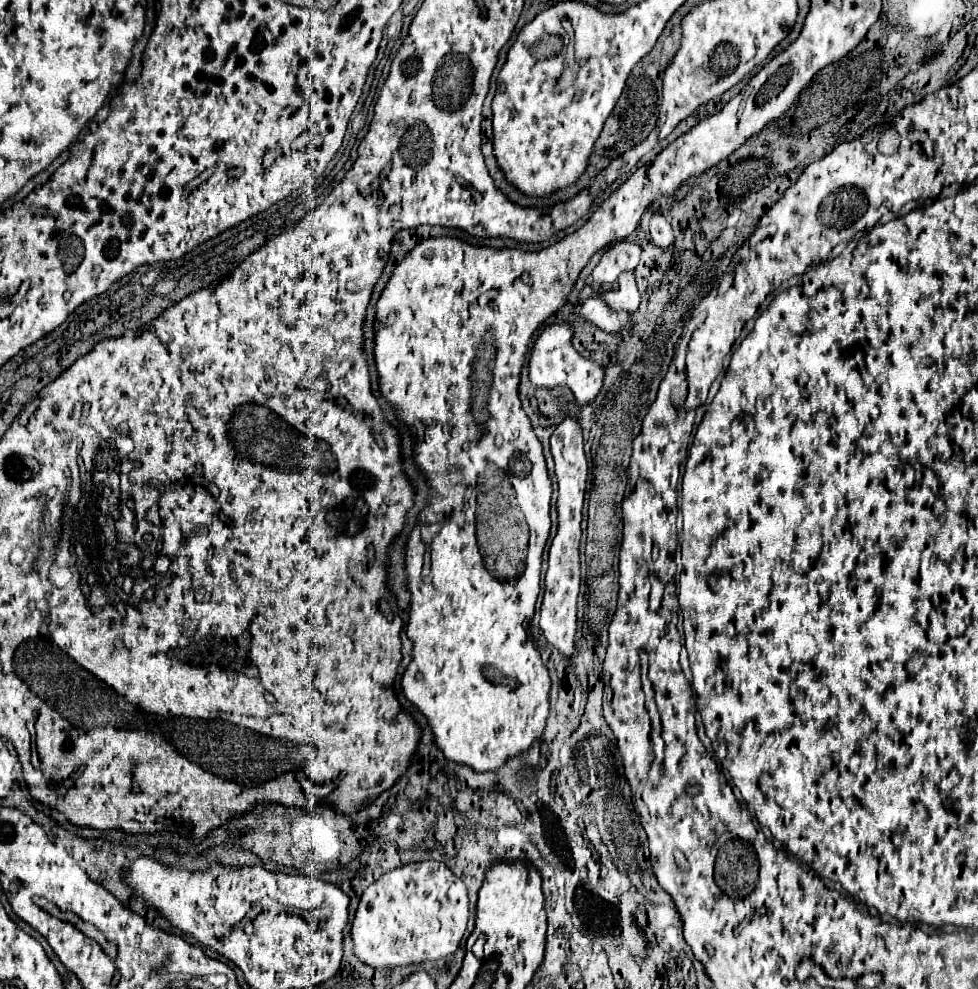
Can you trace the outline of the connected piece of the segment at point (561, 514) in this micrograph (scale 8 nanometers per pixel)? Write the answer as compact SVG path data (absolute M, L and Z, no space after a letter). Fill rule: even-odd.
M566 418L550 436L550 450L554 458L554 474L558 480L558 532L552 540L548 554L548 572L546 572L546 590L540 608L540 630L546 640L556 646L562 654L572 656L576 644L576 598L580 590L580 520L582 520L582 502L586 492L588 460L584 456L582 430L576 420Z

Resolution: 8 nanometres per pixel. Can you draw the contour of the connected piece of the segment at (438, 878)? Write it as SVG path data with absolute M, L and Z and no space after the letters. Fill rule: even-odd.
M442 862L406 864L384 874L362 894L352 924L354 954L374 968L438 960L456 952L466 922L468 896L460 878Z

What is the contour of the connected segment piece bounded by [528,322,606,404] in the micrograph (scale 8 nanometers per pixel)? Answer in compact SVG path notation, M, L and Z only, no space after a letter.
M554 322L542 330L538 340L532 346L528 360L528 380L534 388L556 388L568 386L578 404L588 404L596 398L604 378L604 362L590 362L580 358L572 346L572 322Z

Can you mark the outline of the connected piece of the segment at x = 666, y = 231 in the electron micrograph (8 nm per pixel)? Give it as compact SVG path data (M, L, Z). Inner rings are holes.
M658 210L652 212L648 232L650 232L650 240L656 246L668 246L674 240L674 234L672 234L672 228L670 228L668 218L662 212L658 212Z

